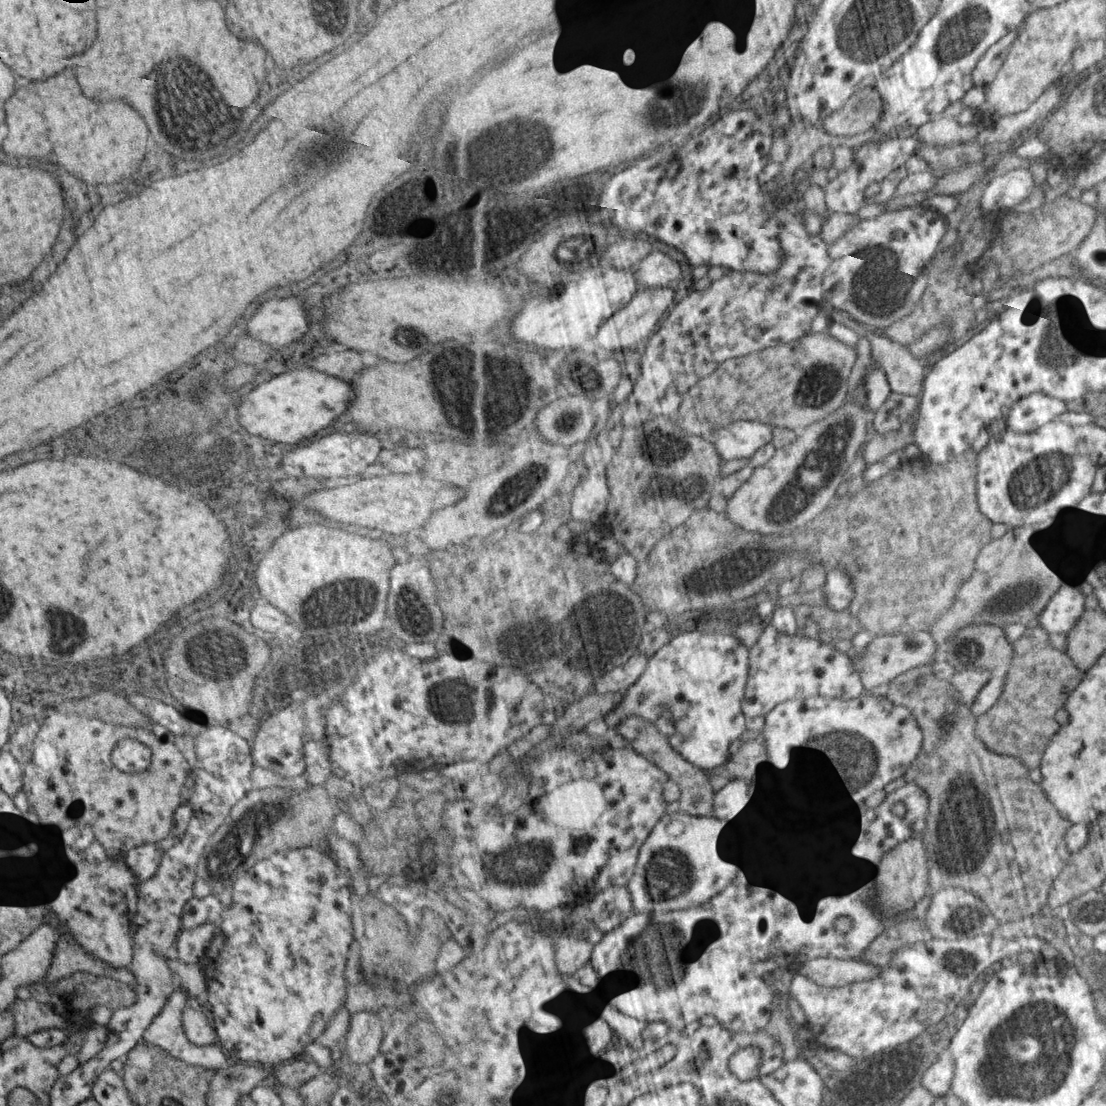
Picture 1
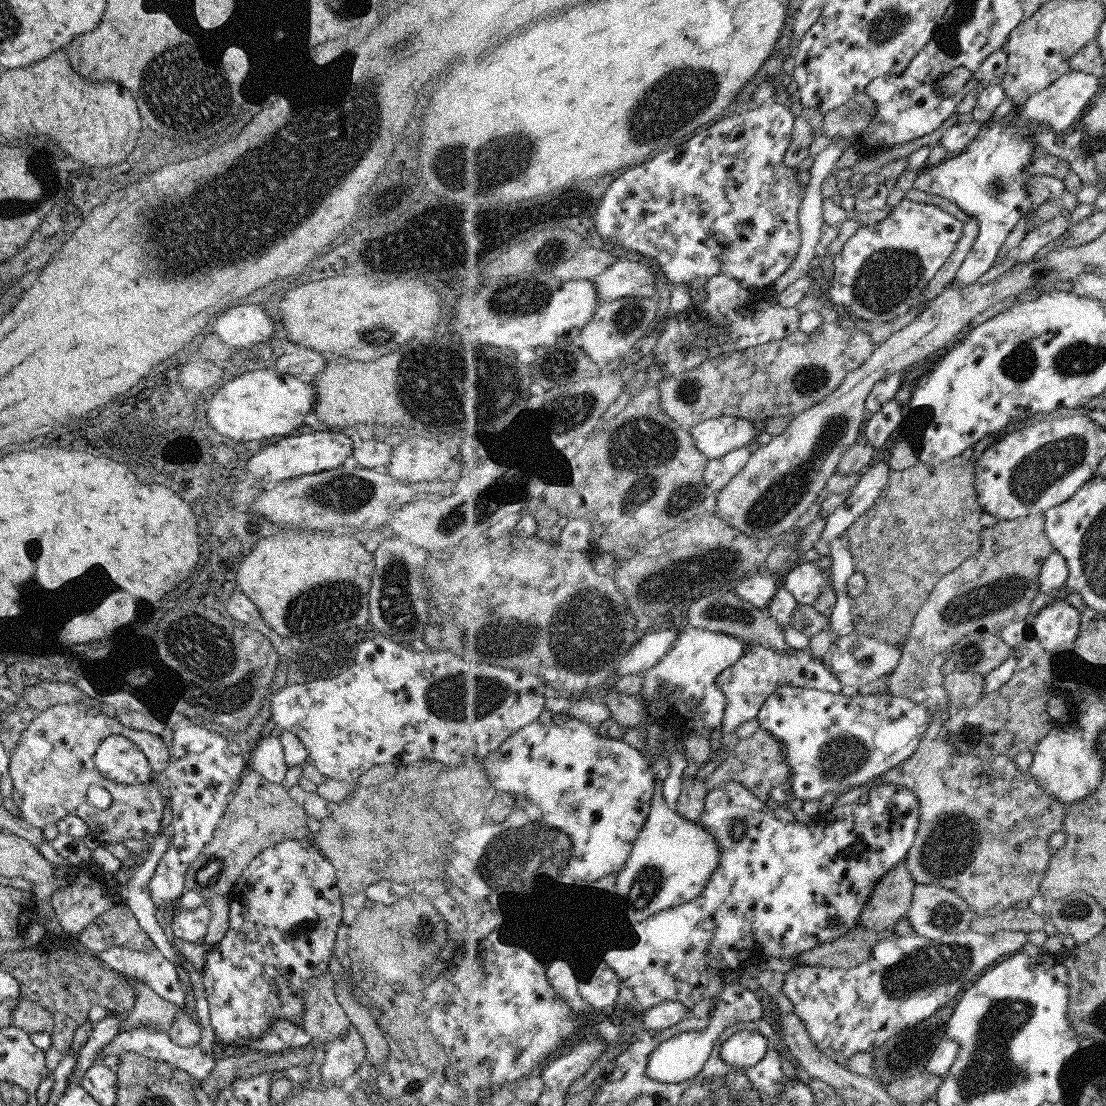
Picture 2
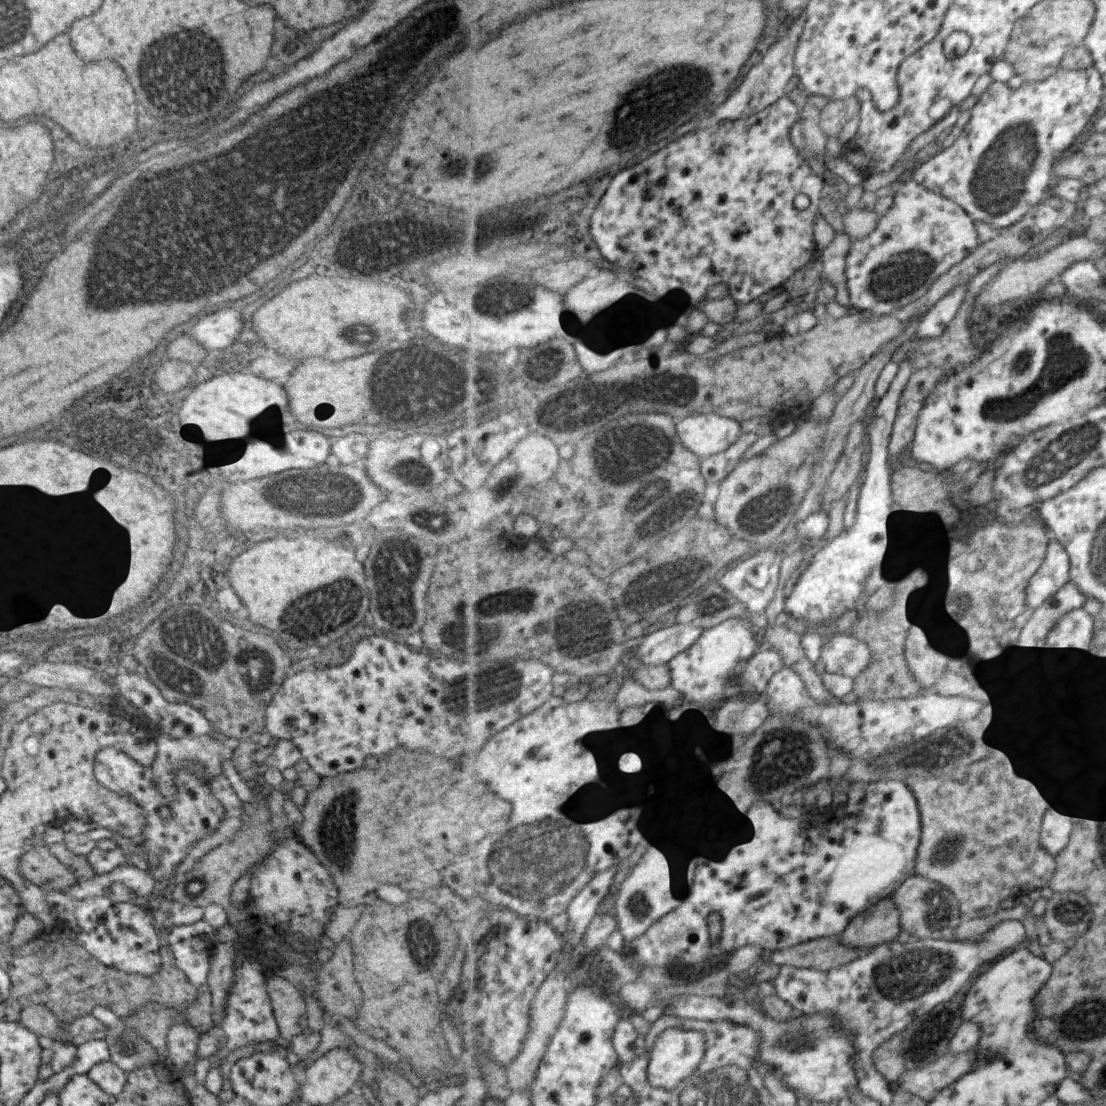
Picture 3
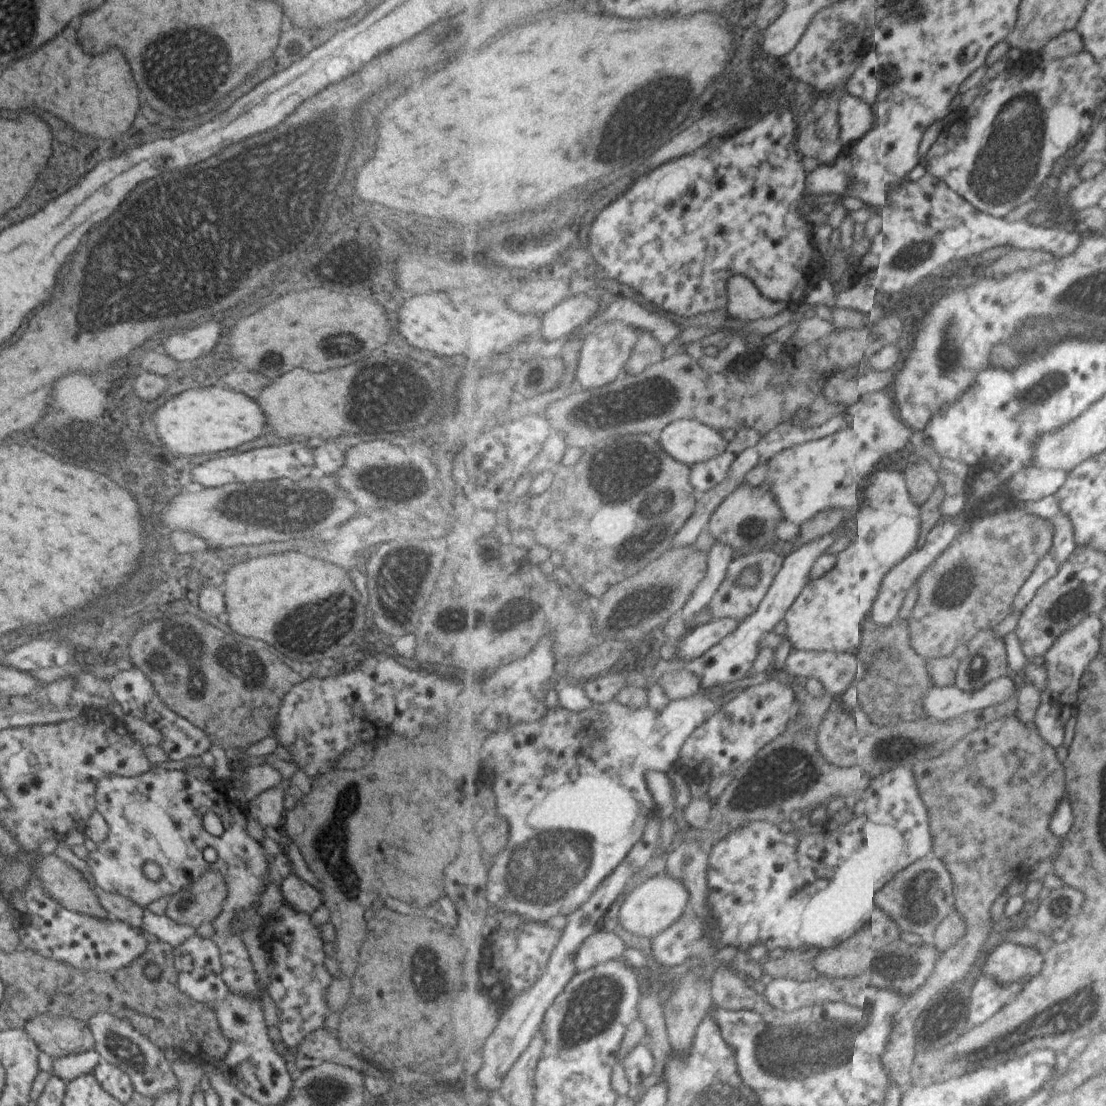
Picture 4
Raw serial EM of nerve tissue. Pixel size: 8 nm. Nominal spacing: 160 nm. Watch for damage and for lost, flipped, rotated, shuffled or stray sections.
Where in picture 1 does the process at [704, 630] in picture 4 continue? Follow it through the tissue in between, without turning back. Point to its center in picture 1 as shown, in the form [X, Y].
[620, 680]

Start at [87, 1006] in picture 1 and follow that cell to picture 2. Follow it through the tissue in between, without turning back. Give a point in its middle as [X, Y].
[77, 980]

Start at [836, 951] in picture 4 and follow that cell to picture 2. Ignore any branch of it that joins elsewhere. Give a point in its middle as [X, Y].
[893, 897]

